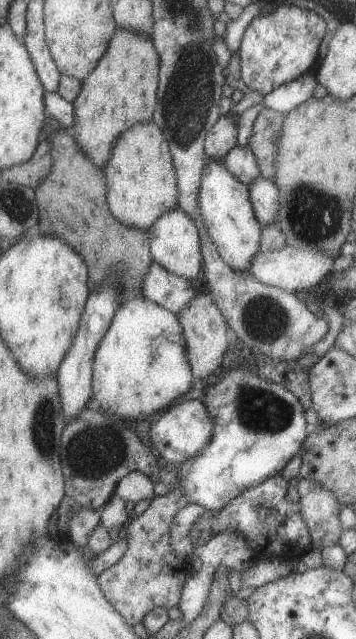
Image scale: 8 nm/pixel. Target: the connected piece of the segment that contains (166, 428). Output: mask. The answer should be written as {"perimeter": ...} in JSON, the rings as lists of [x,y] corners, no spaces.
{"perimeter":[[[199,400],[182,402],[169,410],[167,408],[162,410],[149,425],[151,428],[148,431],[153,448],[156,448],[166,461],[171,460],[178,465],[188,458],[195,457],[200,450],[203,450],[208,445],[213,432],[209,413],[203,402]]]}

